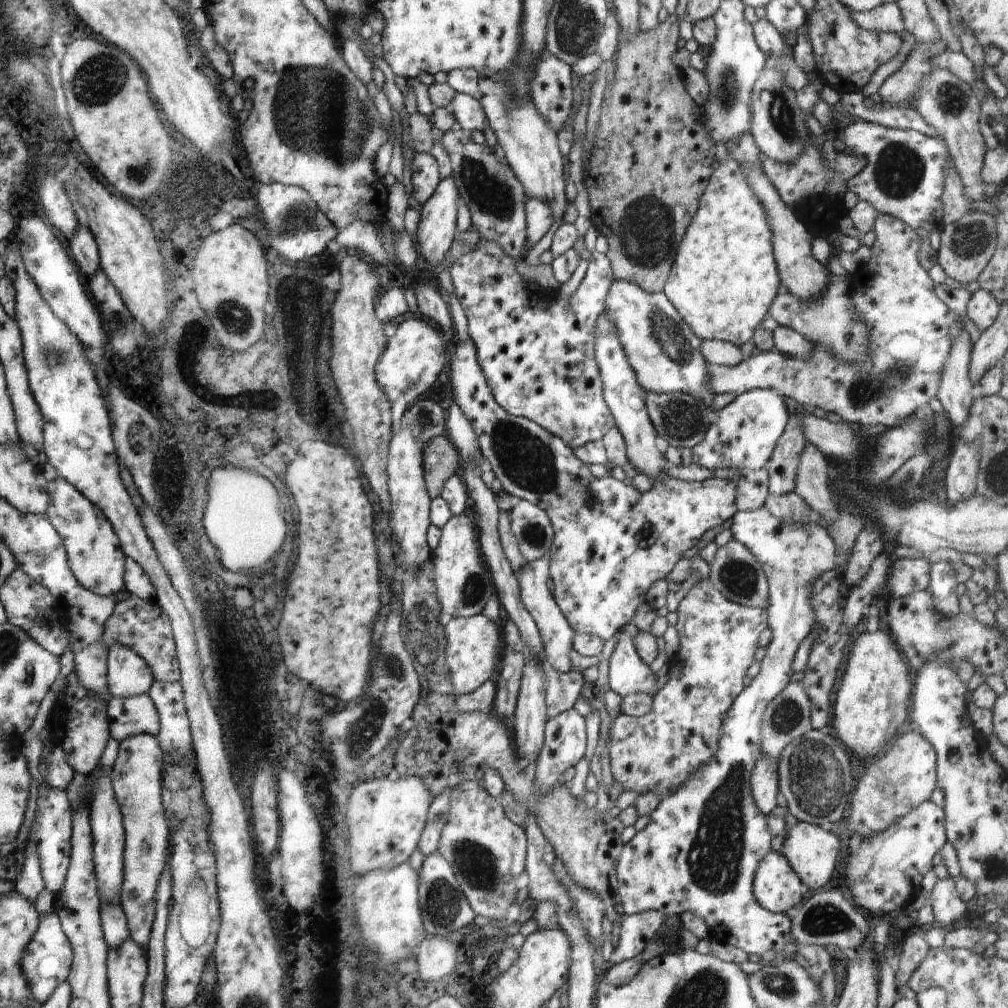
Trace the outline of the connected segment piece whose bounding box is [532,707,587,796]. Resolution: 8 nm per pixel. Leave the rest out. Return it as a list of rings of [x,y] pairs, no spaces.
[[[574,707],[562,712],[554,718],[547,720],[543,736],[544,744],[538,755],[536,765],[532,770],[536,772],[536,792],[540,796],[548,794],[550,788],[557,784],[557,780],[570,766],[575,764],[584,756],[587,749],[587,734],[582,716]]]

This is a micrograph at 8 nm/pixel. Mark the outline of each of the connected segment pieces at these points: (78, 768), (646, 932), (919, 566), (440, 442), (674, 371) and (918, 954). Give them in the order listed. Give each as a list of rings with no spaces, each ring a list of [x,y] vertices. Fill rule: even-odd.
[[[82,686],[79,689],[76,688],[76,690],[77,692],[72,695],[80,694],[80,696],[86,696],[86,698],[68,702],[68,720],[70,722],[66,724],[63,752],[65,761],[74,769],[74,772],[88,777],[99,766],[103,752],[110,742],[111,725],[106,712],[107,703],[105,700],[96,693],[82,688]]]
[[[654,910],[624,915],[618,932],[618,944],[612,952],[609,965],[620,964],[639,956],[662,926],[664,918],[665,915]]]
[[[926,556],[920,559],[893,558],[890,564],[890,571],[887,578],[887,591],[894,596],[894,599],[902,599],[914,591],[926,591],[929,581],[929,572],[932,564],[927,562]]]
[[[446,435],[432,437],[423,448],[423,469],[427,493],[436,498],[445,480],[461,472],[462,460]]]
[[[614,278],[605,298],[604,313],[613,322],[629,365],[645,391],[688,393],[712,406],[715,395],[707,385],[708,362],[700,350],[702,341],[663,292],[649,293],[637,284]]]
[[[916,928],[911,931],[904,942],[900,954],[899,967],[896,969],[898,978],[897,988],[906,986],[915,968],[924,960],[926,953],[930,950],[925,939],[926,929]]]

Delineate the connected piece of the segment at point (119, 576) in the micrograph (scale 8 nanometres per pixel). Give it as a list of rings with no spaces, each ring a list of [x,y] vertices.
[[[62,477],[51,482],[50,491],[51,504],[45,516],[52,520],[52,524],[56,524],[56,528],[60,528],[59,535],[68,540],[68,552],[72,552],[72,568],[76,568],[76,576],[80,576],[79,583],[103,597],[124,594],[127,556],[105,512]]]

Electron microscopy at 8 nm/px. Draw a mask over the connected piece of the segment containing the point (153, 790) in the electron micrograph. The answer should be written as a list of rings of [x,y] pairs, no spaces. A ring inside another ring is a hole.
[[[147,734],[131,736],[120,742],[119,756],[110,770],[111,783],[122,806],[126,832],[124,884],[118,903],[127,918],[129,938],[145,949],[154,931],[157,886],[167,865],[170,848],[167,804],[161,800],[163,756],[163,750],[155,737]]]

